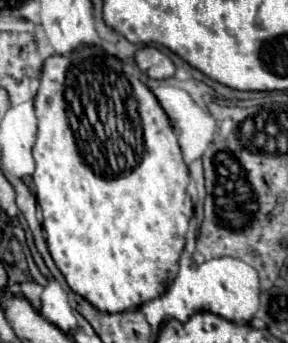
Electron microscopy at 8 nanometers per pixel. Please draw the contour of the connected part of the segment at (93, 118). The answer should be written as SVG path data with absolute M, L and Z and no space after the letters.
M100 47L76 49L68 57L52 55L46 59L44 69L42 69L44 73L40 79L40 89L38 89L38 95L34 101L34 109L36 109L36 117L38 117L38 130L34 144L36 167L32 179L34 179L38 205L44 215L44 231L46 231L48 249L54 257L56 267L66 277L70 289L80 293L84 299L88 299L92 305L96 305L96 309L100 309L104 313L122 313L122 311L140 307L140 305L156 299L176 279L178 261L180 261L180 255L186 245L186 231L188 231L190 217L194 213L194 205L188 195L188 183L190 183L188 167L182 159L178 135L172 129L168 115L164 113L158 99L152 95L152 91L144 83L128 81L128 77L120 69L120 63L108 63L108 59L110 59L110 55L106 51L102 51Z

